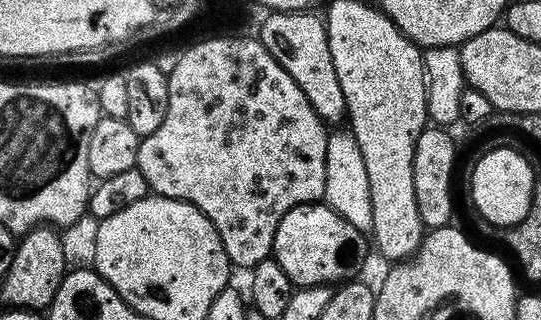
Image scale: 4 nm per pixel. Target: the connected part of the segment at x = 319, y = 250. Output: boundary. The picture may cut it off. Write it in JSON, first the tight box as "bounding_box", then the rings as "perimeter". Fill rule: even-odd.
{"bounding_box":[271,202,364,288],"perimeter":[[[325,202],[302,204],[281,218],[281,226],[277,226],[277,234],[273,238],[271,256],[280,264],[295,288],[308,288],[314,284],[335,286],[352,275],[351,267],[363,252],[363,240],[364,233],[345,222],[345,218],[341,218],[341,214],[337,214]]]}

